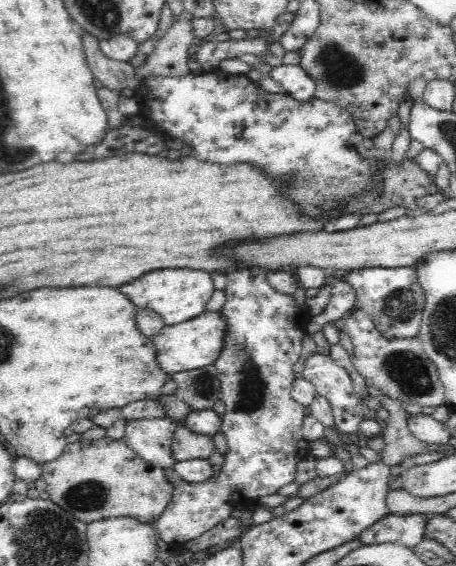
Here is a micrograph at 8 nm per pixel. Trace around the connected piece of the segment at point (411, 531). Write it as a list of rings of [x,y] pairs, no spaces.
[[[416,513],[415,515],[387,514],[385,517],[362,531],[357,538],[361,545],[379,545],[397,543],[413,548],[424,540],[425,523],[433,514]]]

